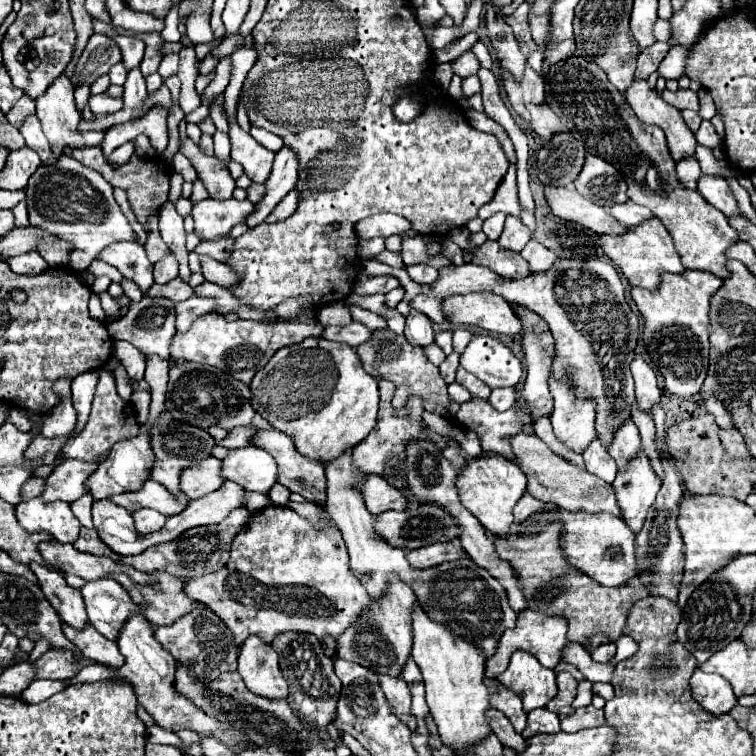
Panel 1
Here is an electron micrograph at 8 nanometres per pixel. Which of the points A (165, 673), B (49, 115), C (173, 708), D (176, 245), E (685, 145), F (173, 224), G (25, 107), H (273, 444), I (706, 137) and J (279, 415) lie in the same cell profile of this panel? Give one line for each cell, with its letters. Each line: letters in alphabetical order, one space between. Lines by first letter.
A C
B
D F
E
G
H
I
J

